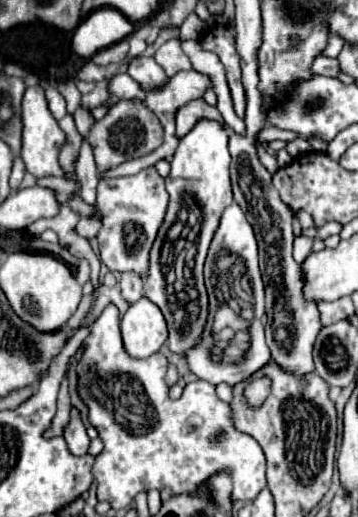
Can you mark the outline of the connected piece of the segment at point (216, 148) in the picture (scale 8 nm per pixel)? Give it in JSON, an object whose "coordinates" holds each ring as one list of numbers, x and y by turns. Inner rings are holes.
{"coordinates":[[199,120,197,126,179,140,171,160,171,172,165,178,171,196,165,222,157,234,151,250,149,276,145,280,145,296,159,306,169,328,169,350,173,354,187,354,201,342,205,322,209,316,209,298,203,282,203,264,211,240,219,228,223,210,233,202,229,182,229,134,221,124]]}

